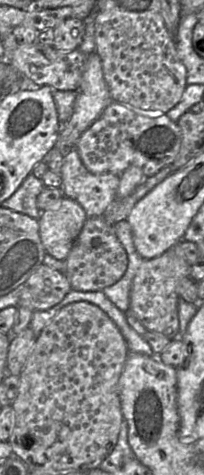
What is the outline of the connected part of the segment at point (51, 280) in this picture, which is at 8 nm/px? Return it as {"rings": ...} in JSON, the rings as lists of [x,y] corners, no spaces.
{"rings":[[[41,264],[22,285],[19,305],[33,312],[48,310],[61,302],[70,290],[64,273]]]}

